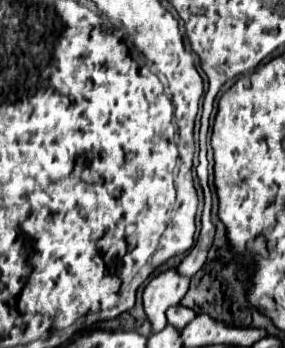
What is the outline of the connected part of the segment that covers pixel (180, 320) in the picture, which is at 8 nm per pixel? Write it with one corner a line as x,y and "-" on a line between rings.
173,306
167,310
167,324
171,324
175,330
183,330
191,320
195,318
193,310
185,308
185,306

